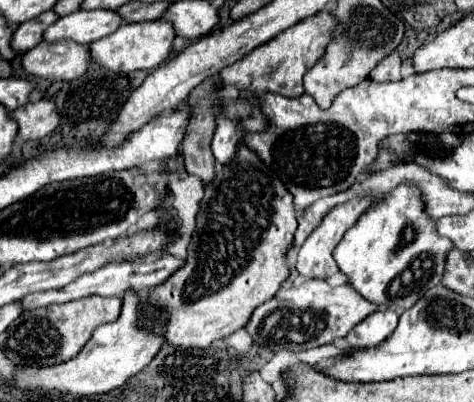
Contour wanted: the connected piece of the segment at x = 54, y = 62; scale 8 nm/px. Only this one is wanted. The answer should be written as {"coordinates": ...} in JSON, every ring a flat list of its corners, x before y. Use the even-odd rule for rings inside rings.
{"coordinates":[[42,41,22,55,22,69,32,77,48,81,76,79,84,75,88,63,90,63,88,47,78,45,74,41,58,41,58,43]]}

